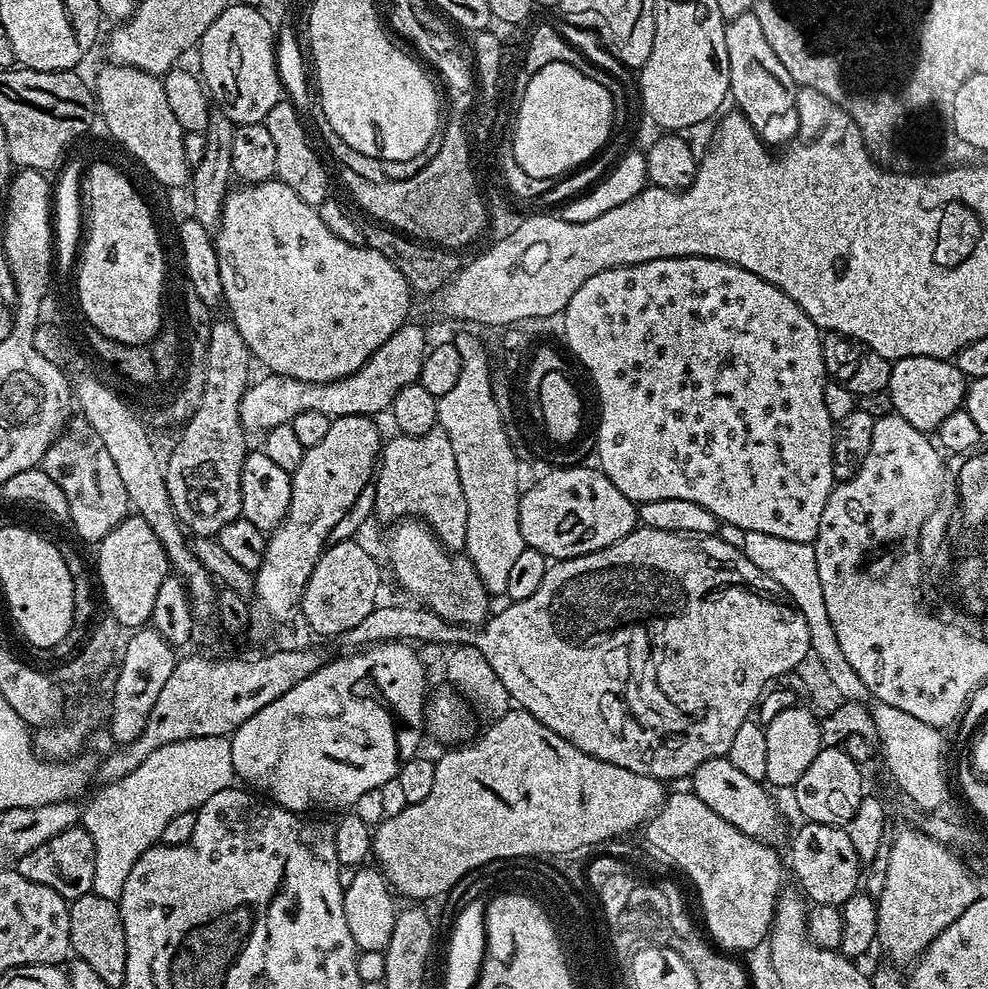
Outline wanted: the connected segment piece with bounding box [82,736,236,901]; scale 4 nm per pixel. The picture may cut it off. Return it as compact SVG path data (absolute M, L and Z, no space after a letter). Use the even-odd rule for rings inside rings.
M226 736L175 740L154 750L126 778L107 785L105 796L96 796L88 805L83 805L82 826L94 838L96 855L91 892L119 901L122 886L126 886L126 878L134 870L134 862L159 841L166 822L176 814L196 812L214 794L233 787L236 771L230 758L231 745L231 739Z

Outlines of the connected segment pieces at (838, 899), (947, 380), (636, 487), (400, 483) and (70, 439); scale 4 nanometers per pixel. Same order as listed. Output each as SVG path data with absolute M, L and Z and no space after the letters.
M811 822L801 825L792 840L792 872L800 883L799 891L812 904L844 904L862 884L862 862L850 842L847 827Z
M911 356L892 364L886 391L893 400L895 415L906 418L906 422L919 432L932 434L942 426L942 422L946 422L946 418L950 418L950 414L961 411L968 386L969 381L951 359Z
M675 256L665 260L651 260L641 264L624 264L621 268L611 268L602 270L578 290L574 290L574 298L564 307L562 321L564 320L564 340L568 343L570 351L576 355L576 360L592 375L592 384L596 387L596 396L600 399L600 425L596 428L596 456L600 459L598 463L599 471L604 473L626 498L630 498L632 503L639 506L648 502L659 502L663 499L682 499L683 501L696 502L710 510L720 522L730 526L740 526L747 533L757 532L758 534L775 534L778 538L787 538L789 542L806 542L812 544L818 534L818 522L822 522L822 510L826 510L826 502L830 498L834 487L834 477L832 475L832 434L834 431L834 422L830 414L826 414L826 402L822 402L822 390L826 383L826 373L824 371L824 341L822 339L821 329L809 316L794 303L785 292L778 290L770 282L758 278L758 274L750 274L750 270L742 270L733 264L727 264L721 260L711 260L705 256Z
M434 427L421 436L393 435L393 440L383 445L378 457L378 471L374 476L376 486L375 519L395 522L405 518L424 521L441 544L449 550L463 549L466 542L466 494L462 494L462 478L458 478L458 462L454 462L454 446L440 427Z
M83 418L69 419L64 431L46 450L42 467L66 494L68 520L73 530L82 539L89 540L92 546L99 545L106 534L114 530L114 526L118 526L130 515L126 485L118 474L118 466L114 466L94 426L90 426L90 422Z

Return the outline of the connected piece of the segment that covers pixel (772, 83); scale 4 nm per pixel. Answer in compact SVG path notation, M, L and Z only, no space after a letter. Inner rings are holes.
M747 12L738 18L727 21L726 58L730 62L730 100L739 111L747 116L750 126L769 146L787 146L796 139L798 122L798 106L796 94L798 86L790 78L790 70L782 66L778 54L770 50L770 42L766 42L766 33L754 13Z

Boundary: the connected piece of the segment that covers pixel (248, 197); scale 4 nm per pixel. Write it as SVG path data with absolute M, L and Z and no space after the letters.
M280 179L264 180L260 184L241 183L236 187L228 192L224 200L225 208L221 211L221 225L228 226L232 220L231 208L240 200L240 244L233 246L232 256L227 256L224 250L218 251L218 274L222 274L223 303L228 304L227 315L232 324L238 326L238 334L242 334L249 352L259 363L261 360L268 367L265 369L269 373L298 378L302 382L325 384L354 374L370 358L370 354L374 354L374 350L378 350L378 346L382 346L382 342L386 342L386 338L390 338L390 334L394 334L409 319L408 307L412 304L414 289L398 266L390 262L389 258L384 258L378 250L342 242L338 234L330 234L330 230L326 230L326 222L322 222L319 211L313 205L302 202L302 198L298 198L298 194L294 194L294 190L290 190L290 186L283 184Z

